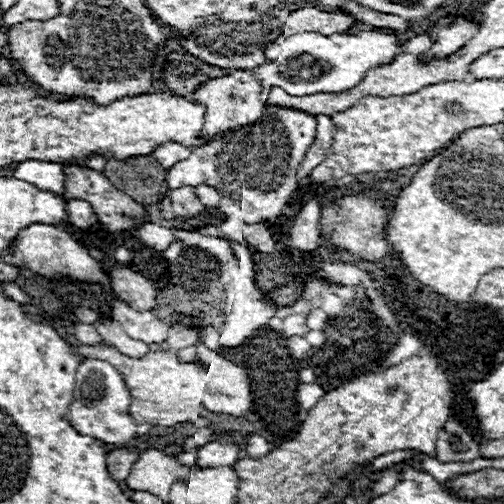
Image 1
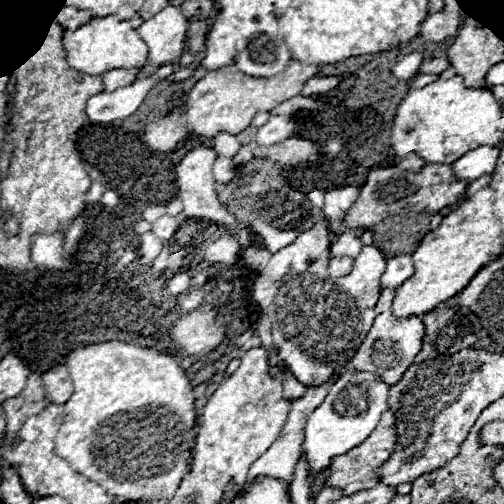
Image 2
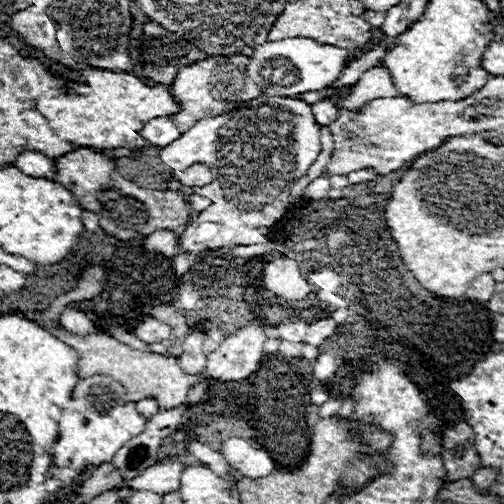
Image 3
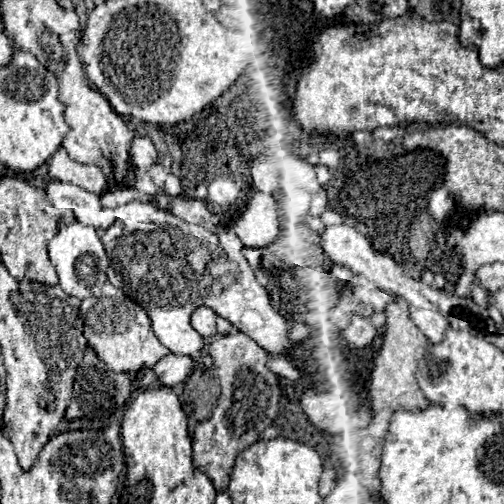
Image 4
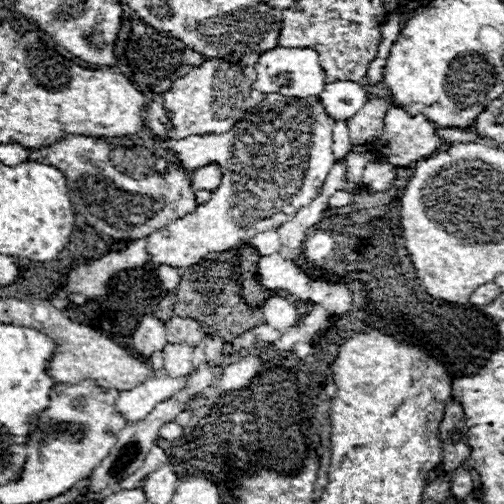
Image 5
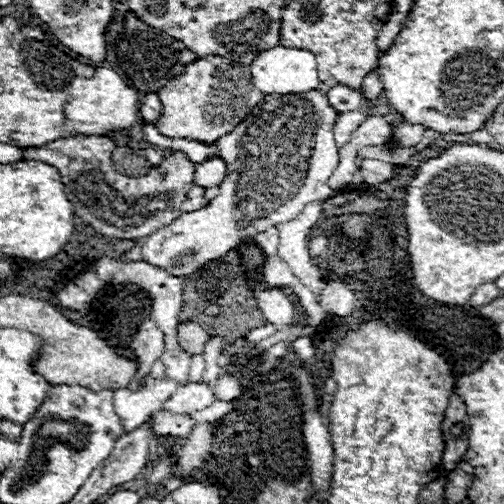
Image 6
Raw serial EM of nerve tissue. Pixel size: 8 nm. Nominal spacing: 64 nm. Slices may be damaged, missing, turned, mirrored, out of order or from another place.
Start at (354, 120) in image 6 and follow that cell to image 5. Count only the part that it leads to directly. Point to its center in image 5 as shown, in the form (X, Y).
(342, 133)

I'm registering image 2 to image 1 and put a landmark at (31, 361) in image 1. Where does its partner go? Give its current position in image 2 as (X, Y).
(331, 32)

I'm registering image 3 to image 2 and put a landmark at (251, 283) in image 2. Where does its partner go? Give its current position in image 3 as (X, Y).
(275, 227)

